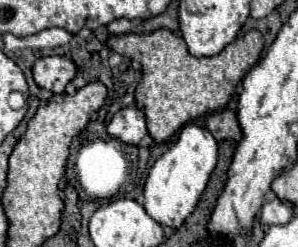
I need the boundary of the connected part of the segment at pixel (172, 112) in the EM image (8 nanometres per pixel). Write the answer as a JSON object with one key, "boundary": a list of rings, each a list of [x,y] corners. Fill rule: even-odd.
{"boundary":[[[156,29],[146,35],[112,35],[106,45],[110,51],[136,59],[142,65],[142,79],[134,91],[136,107],[146,115],[150,137],[162,143],[182,129],[184,123],[226,107],[240,79],[258,63],[264,37],[260,31],[250,31],[212,57],[190,55],[186,41],[168,29]]]}

